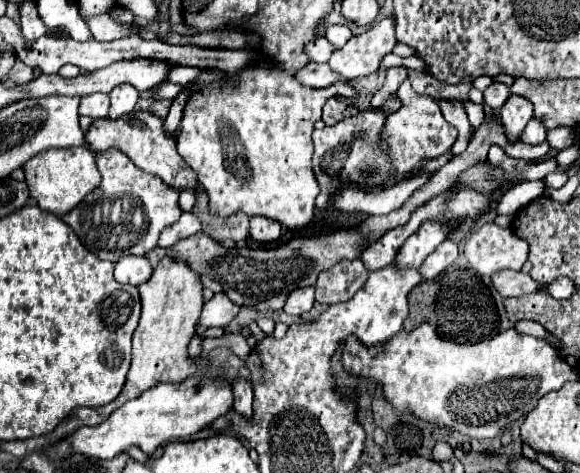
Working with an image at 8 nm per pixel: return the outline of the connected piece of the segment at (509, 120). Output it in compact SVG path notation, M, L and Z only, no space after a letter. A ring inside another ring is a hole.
M510 95L506 99L506 105L502 105L500 109L500 119L502 119L508 143L514 145L518 141L518 133L522 133L526 123L532 119L532 103L526 101L524 97Z

